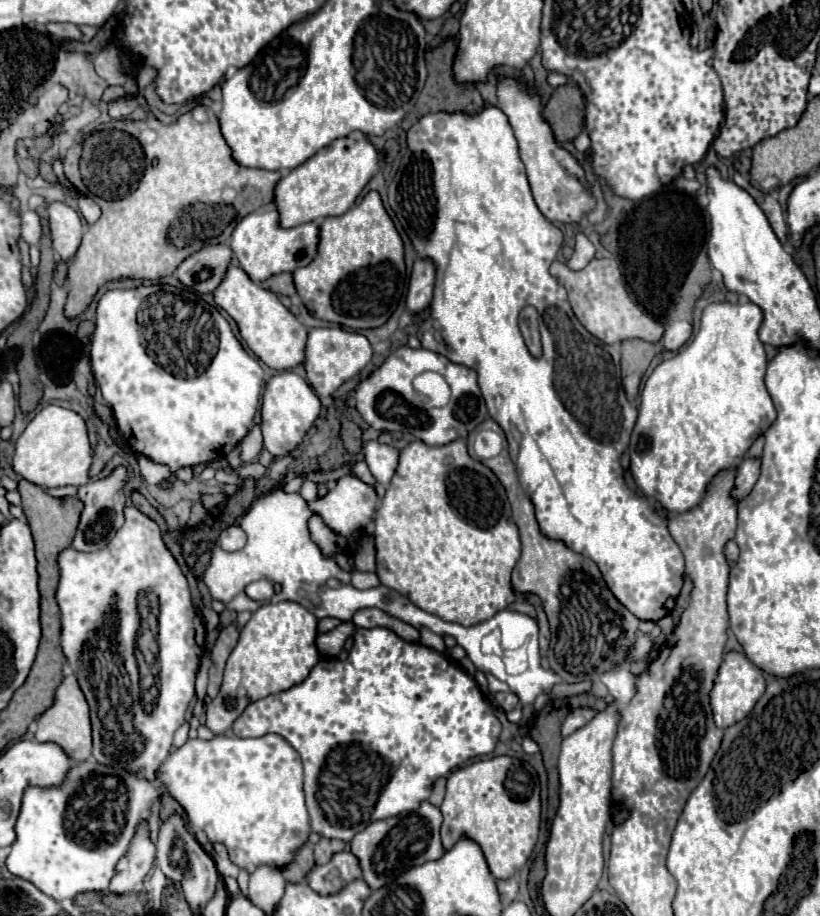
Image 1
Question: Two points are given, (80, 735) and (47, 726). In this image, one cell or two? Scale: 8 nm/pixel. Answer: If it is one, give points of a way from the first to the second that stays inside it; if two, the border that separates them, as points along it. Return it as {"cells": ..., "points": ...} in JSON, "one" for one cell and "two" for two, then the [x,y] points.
{"cells":"one","points":[[64,732]]}

